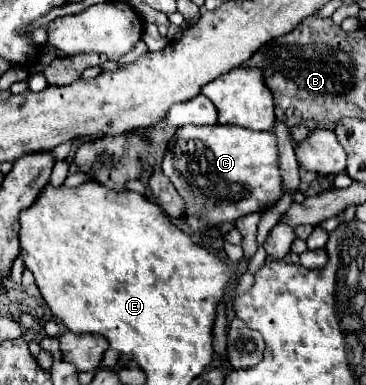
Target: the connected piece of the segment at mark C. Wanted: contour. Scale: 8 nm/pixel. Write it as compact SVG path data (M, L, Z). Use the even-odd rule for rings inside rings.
M184 126L178 128L172 142L168 144L162 170L172 180L176 190L182 194L186 202L186 222L190 224L192 232L198 234L216 234L212 228L222 222L236 222L238 218L262 212L274 206L282 196L282 172L278 168L278 138L274 132L254 132L250 128L238 126Z

